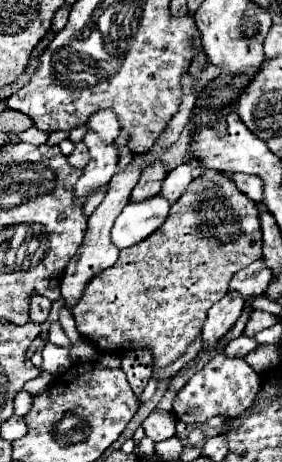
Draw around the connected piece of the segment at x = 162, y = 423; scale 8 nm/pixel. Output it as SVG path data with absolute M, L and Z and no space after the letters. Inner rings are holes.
M154 410L150 412L150 416L142 422L142 428L146 432L148 438L152 438L154 442L160 442L160 440L166 440L170 436L176 434L176 418L166 412L166 410Z

